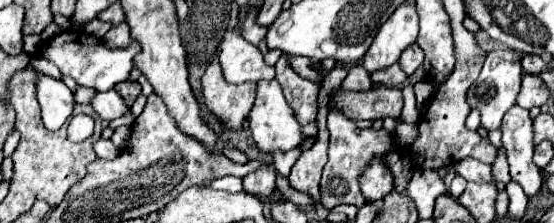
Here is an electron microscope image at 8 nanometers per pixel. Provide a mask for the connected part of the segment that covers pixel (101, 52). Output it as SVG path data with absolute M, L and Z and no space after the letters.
M65 30L49 42L45 42L37 50L37 56L53 62L63 76L71 76L79 86L89 86L99 92L105 92L129 78L129 72L133 68L133 56L137 52L139 52L137 42L131 42L131 46L123 50L109 50L101 40L85 34L83 30Z

